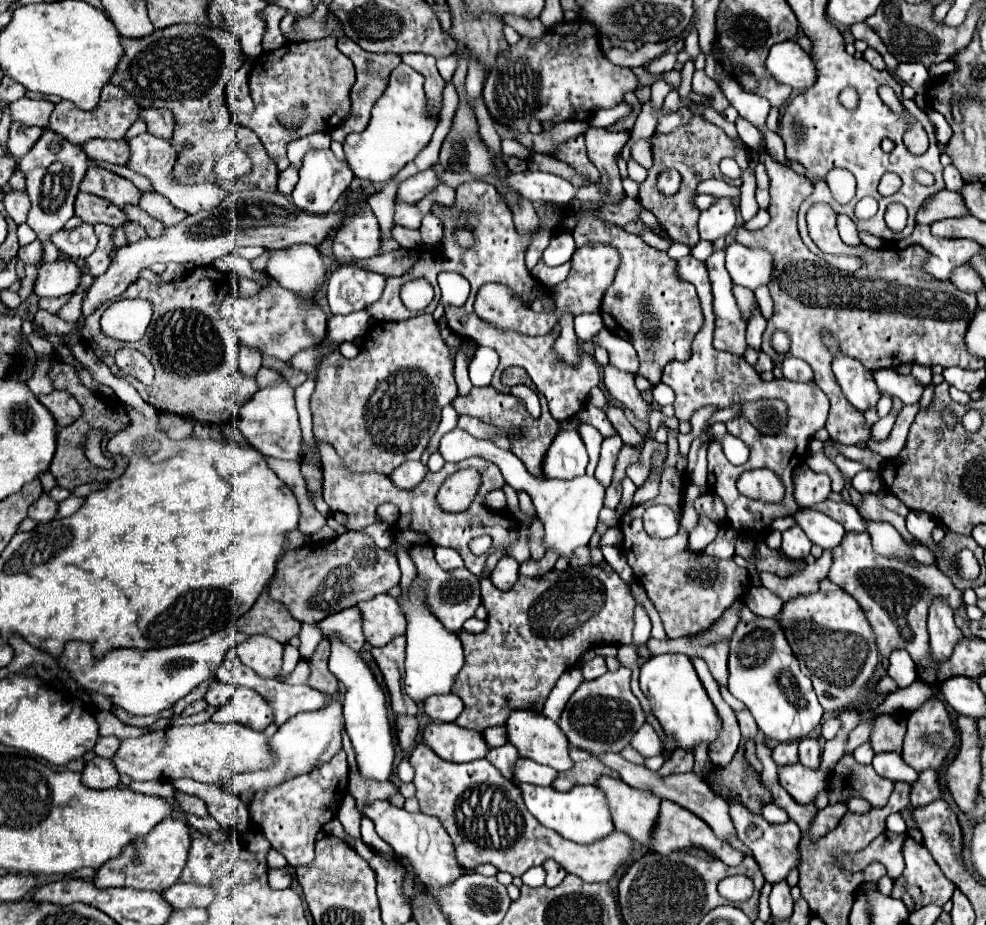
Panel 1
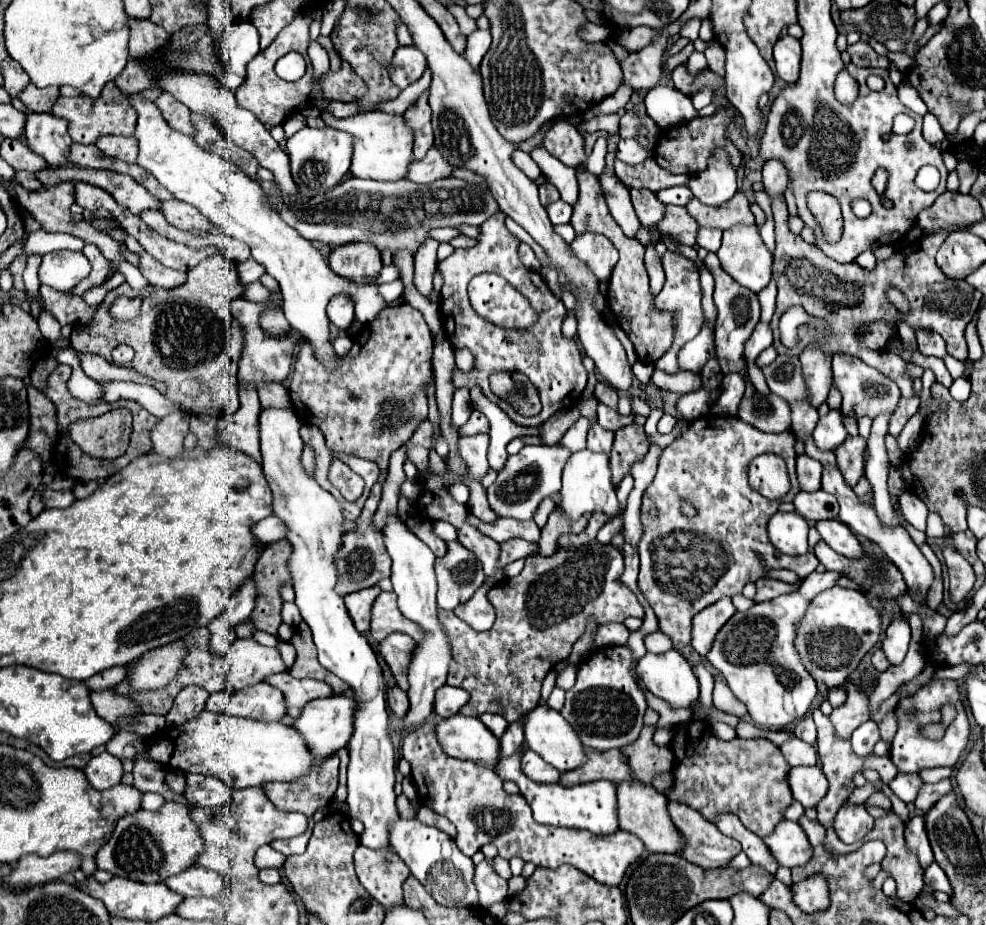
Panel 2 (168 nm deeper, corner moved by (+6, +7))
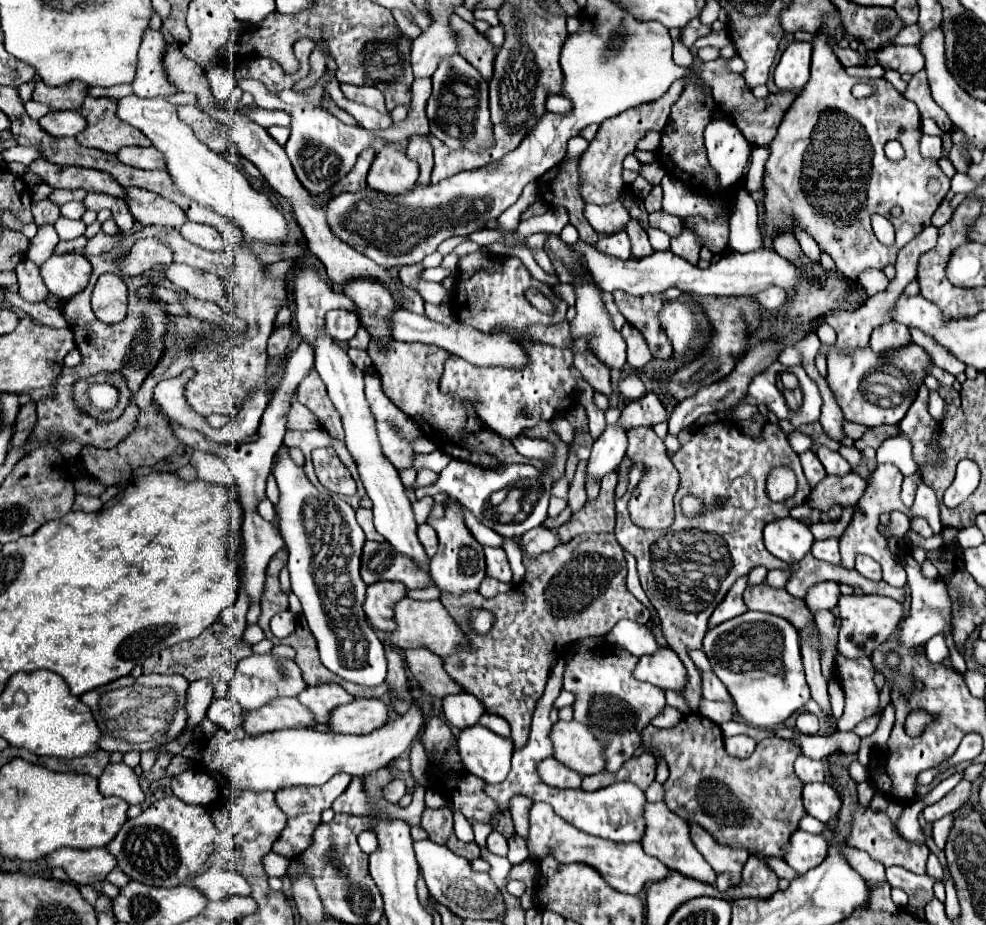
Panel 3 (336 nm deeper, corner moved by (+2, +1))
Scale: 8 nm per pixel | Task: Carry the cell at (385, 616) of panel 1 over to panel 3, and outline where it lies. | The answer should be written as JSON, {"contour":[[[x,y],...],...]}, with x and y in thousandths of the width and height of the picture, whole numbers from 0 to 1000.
{"contour":[[[410,645],[400,654],[400,671],[402,671],[402,680],[391,684],[391,695],[404,702],[432,699],[446,710],[454,710],[467,695],[473,695],[469,682],[462,680],[462,674],[450,661],[450,654],[444,648],[442,650],[420,650],[420,648]]]}

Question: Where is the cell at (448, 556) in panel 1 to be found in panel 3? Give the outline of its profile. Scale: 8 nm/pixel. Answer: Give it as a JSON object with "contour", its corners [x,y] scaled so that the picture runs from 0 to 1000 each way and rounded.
{"contour":[[[434,565],[424,568],[424,583],[430,589],[434,602],[440,602],[442,596],[444,596],[444,578],[442,578],[442,574]]]}

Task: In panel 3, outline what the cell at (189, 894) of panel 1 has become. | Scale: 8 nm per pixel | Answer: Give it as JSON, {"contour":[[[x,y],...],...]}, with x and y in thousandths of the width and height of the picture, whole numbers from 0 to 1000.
{"contour":[[[213,937],[191,955],[201,961],[211,974],[229,972],[233,968],[254,968],[254,957],[249,955],[249,950],[243,944],[229,939]]]}

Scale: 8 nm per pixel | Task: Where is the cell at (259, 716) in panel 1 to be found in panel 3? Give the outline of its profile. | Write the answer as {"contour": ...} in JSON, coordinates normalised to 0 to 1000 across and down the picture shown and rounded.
{"contour":[[[280,754],[266,762],[264,766],[249,769],[245,788],[254,795],[272,792],[280,788],[304,788],[304,786],[318,786],[320,779],[316,771],[304,762],[298,754]]]}

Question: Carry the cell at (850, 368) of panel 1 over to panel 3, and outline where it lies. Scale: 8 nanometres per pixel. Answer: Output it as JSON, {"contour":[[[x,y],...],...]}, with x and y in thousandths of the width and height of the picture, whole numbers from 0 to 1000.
{"contour":[[[929,371],[913,377],[913,384],[888,384],[884,377],[872,377],[864,384],[844,379],[844,384],[840,384],[840,416],[848,429],[848,436],[856,444],[858,455],[878,462],[911,459],[939,408],[937,397],[943,392],[941,382]]]}

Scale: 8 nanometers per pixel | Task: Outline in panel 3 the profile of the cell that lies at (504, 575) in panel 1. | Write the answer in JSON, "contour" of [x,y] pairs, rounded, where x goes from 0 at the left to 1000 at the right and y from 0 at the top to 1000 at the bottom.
{"contour":[[[544,570],[544,572],[538,572],[533,574],[529,581],[527,581],[527,591],[533,600],[550,600],[550,598],[556,598],[560,596],[564,589],[568,587],[568,583],[564,583],[564,576],[554,572],[554,570]]]}

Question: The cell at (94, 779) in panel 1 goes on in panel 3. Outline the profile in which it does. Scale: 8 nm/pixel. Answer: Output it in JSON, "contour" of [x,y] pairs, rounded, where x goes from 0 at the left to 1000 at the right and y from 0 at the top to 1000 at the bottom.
{"contour":[[[112,825],[99,842],[99,853],[105,862],[122,862],[132,870],[140,870],[146,866],[146,855],[140,849],[138,836],[126,825]]]}

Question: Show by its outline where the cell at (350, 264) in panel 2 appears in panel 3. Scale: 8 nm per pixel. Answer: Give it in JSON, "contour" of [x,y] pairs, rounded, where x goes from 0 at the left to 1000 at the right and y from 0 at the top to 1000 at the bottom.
{"contour":[[[363,299],[351,304],[347,308],[347,315],[361,328],[361,332],[365,332],[365,336],[369,336],[369,341],[373,341],[373,345],[367,345],[367,351],[373,356],[373,360],[377,364],[396,366],[394,358],[389,358],[389,345],[394,345],[394,336],[398,336],[402,328],[396,319],[394,308],[385,302]]]}

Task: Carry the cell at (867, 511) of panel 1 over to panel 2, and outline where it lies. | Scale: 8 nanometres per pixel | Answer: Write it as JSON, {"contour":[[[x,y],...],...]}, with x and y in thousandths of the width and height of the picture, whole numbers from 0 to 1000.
{"contour":[[[939,587],[933,591],[933,596],[935,596],[935,598],[937,598],[937,602],[941,604],[941,609],[945,611],[948,624],[941,643],[939,654],[943,659],[950,661],[951,655],[955,652],[957,640],[955,611],[953,606],[951,606],[951,602],[947,600],[947,596],[945,596],[945,594],[943,594]]]}

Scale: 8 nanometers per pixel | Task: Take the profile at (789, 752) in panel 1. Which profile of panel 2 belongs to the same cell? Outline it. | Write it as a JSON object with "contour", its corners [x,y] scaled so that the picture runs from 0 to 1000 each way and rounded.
{"contour":[[[803,797],[801,801],[797,801],[791,810],[793,810],[797,823],[803,829],[807,829],[807,827],[828,827],[830,825],[826,805],[819,805],[819,803],[811,801],[809,797]]]}

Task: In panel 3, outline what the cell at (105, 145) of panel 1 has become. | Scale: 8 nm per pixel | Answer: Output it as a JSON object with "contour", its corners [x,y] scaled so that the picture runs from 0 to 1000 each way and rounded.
{"contour":[[[124,159],[118,170],[138,183],[164,183],[166,170],[156,159]]]}

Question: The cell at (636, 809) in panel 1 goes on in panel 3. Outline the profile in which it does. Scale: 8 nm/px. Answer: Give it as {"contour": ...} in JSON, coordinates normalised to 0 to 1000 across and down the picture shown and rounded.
{"contour":[[[655,868],[653,870],[653,903],[651,903],[651,916],[657,924],[669,929],[677,939],[684,939],[696,948],[714,952],[714,955],[722,955],[726,952],[726,944],[722,942],[722,937],[716,933],[716,929],[706,920],[706,916],[700,909],[700,898],[698,898],[698,890],[694,885],[690,885],[686,879],[677,877],[675,868]]]}

